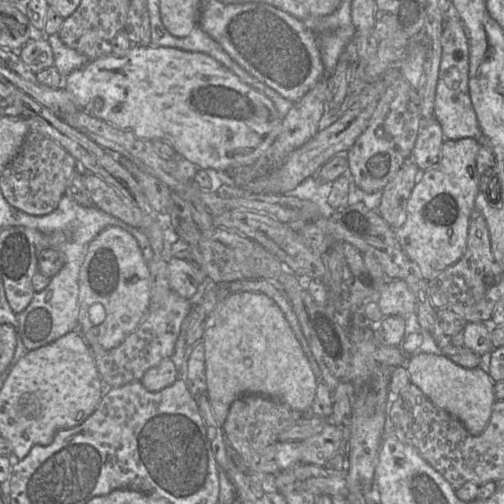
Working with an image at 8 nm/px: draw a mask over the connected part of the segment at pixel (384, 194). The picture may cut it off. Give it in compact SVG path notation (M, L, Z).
M408 159L381 191L377 212L393 229L404 223L408 199L421 173L413 160Z

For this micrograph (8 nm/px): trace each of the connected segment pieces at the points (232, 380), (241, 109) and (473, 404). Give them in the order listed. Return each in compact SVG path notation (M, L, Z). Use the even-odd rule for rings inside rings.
M232 292L208 317L202 341L205 349L206 395L218 424L223 426L231 404L245 394L263 395L309 413L317 380L287 319L268 296Z
M133 45L129 52L123 57L108 55L87 62L82 68L75 70L66 76L63 79L62 87L68 90L73 96L79 111L83 111L94 118L104 120L120 129L128 130L138 138L146 140L163 140L174 148L179 158L194 165L197 169L202 170L224 172L234 167L246 166L254 163L272 145L281 130L282 118L278 114L273 102L267 96L243 83L237 75L211 56L199 52L188 52L170 47ZM98 98L103 100L103 107L101 110L94 109L94 101Z
M421 353L410 356L406 370L410 383L418 387L435 406L457 418L470 434L479 435L485 430L497 400L494 395L495 382L480 366L466 369L446 356Z

